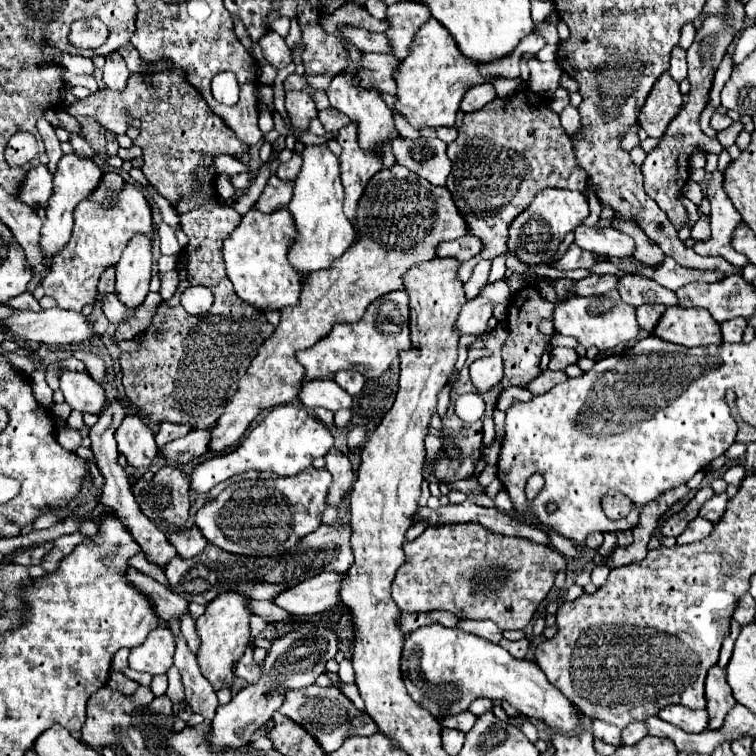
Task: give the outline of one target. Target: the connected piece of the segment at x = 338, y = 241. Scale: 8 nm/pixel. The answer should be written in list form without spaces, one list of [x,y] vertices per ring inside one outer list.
[[[306,145],[302,157],[304,157],[302,171],[296,177],[294,197],[288,203],[288,209],[292,213],[292,219],[298,231],[296,239],[290,245],[288,259],[290,259],[290,265],[306,281],[310,273],[328,269],[338,257],[342,257],[342,253],[352,245],[356,231],[350,219],[342,211],[344,191],[340,183],[338,157],[326,145]]]

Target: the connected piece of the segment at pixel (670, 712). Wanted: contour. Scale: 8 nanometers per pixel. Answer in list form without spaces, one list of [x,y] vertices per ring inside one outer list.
[[[668,705],[664,709],[660,709],[658,717],[666,723],[672,723],[676,727],[680,727],[686,733],[702,733],[706,731],[706,709],[694,711],[694,709],[686,709],[682,705]]]

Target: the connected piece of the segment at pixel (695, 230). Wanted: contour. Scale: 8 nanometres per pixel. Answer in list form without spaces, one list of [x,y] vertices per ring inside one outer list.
[[[698,209],[698,221],[696,221],[696,225],[692,227],[692,237],[694,237],[696,241],[710,237],[710,217],[704,215],[700,209]]]

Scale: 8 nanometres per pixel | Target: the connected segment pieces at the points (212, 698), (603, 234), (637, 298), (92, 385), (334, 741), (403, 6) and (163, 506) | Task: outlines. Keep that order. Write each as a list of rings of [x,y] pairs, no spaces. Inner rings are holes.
[[[170,621],[170,629],[178,637],[178,649],[174,653],[174,667],[178,667],[182,685],[186,689],[186,703],[192,707],[194,713],[202,715],[204,719],[212,719],[216,711],[216,693],[210,681],[200,673],[196,655],[186,647],[186,641],[180,633],[180,623]]]
[[[578,225],[574,229],[574,243],[580,249],[602,253],[608,257],[632,257],[634,253],[634,241],[620,233],[618,229],[612,227],[588,227],[588,225]]]
[[[624,275],[620,277],[620,281],[622,285],[618,285],[618,291],[628,305],[634,305],[634,307],[640,307],[646,303],[660,303],[666,307],[678,305],[676,293],[662,287],[654,279],[646,279],[642,275]]]
[[[60,371],[60,389],[66,403],[82,413],[100,415],[106,403],[106,391],[86,371]]]
[[[310,685],[310,687],[300,689],[300,691],[290,691],[290,693],[286,693],[286,699],[282,703],[280,713],[294,719],[310,735],[314,735],[318,739],[318,743],[322,745],[324,753],[336,751],[342,745],[342,741],[350,735],[374,735],[374,733],[378,733],[378,727],[372,721],[372,717],[368,717],[368,713],[356,709],[354,703],[338,687]]]
[[[400,1],[388,7],[386,21],[390,23],[390,29],[386,31],[386,37],[390,37],[398,59],[404,59],[410,53],[410,45],[426,19],[430,19],[430,9],[424,3]]]
[[[164,465],[152,481],[136,481],[134,497],[142,513],[150,519],[166,519],[172,527],[182,527],[190,513],[190,475],[174,465]]]

